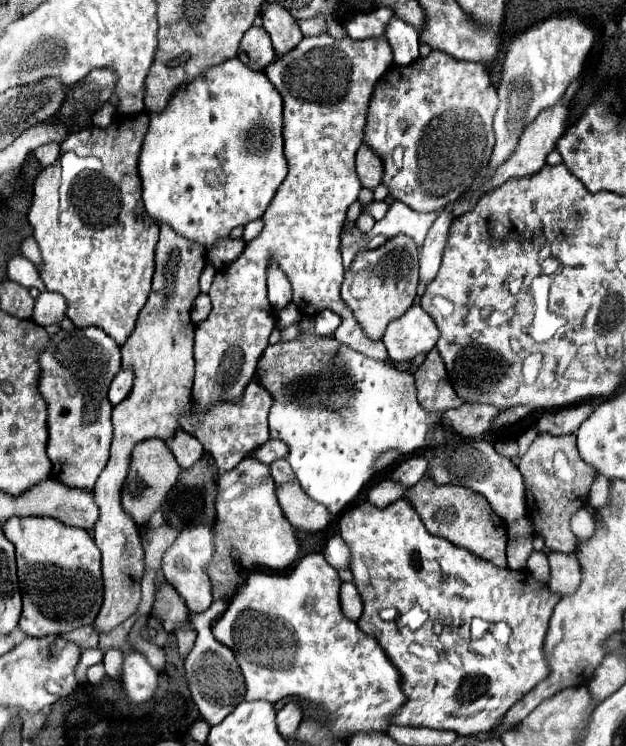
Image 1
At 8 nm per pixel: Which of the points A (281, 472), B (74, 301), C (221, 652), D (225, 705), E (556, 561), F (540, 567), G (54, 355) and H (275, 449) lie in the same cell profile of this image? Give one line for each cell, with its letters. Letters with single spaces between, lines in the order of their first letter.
A
B
C D
E
F
G
H

